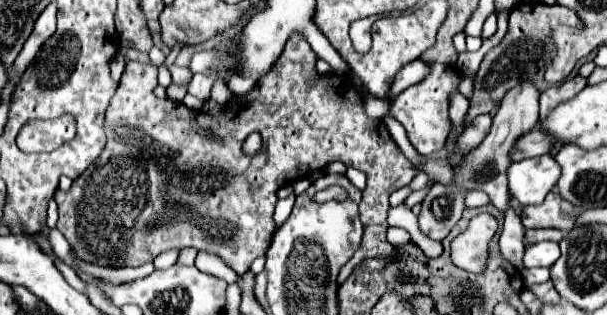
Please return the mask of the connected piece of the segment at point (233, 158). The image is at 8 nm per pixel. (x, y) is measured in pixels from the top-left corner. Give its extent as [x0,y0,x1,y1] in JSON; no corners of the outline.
[54,36,416,284]

